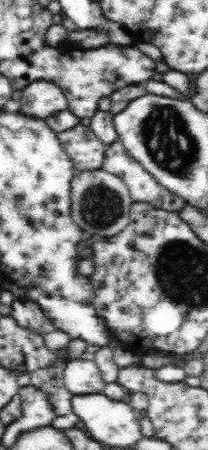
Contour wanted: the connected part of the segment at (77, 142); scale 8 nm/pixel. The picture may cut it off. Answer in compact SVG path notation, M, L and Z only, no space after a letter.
M79 122L60 131L58 136L76 169L101 167L108 144L103 143L90 127Z

